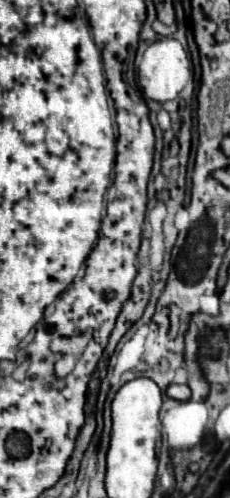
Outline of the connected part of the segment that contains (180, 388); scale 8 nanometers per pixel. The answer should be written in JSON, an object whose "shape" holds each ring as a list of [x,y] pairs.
{"shape":[[[169,385],[169,389],[167,389],[167,395],[171,397],[171,399],[177,399],[177,401],[187,401],[189,397],[191,397],[191,389],[187,387],[187,385]]]}

